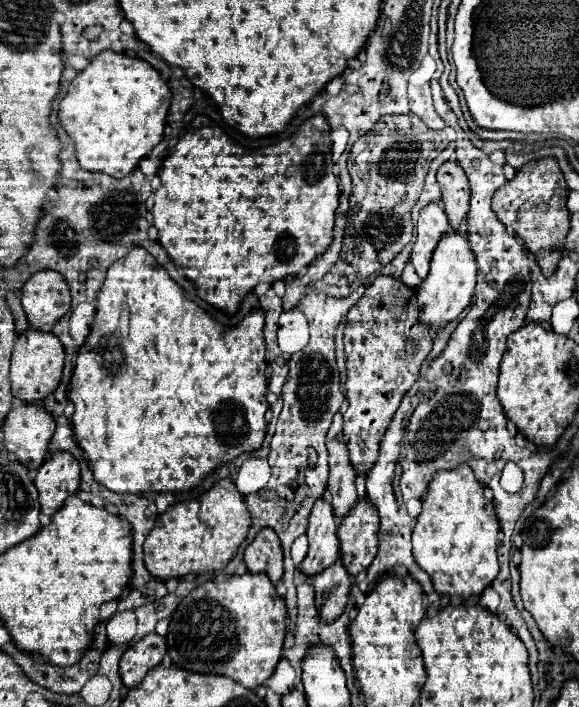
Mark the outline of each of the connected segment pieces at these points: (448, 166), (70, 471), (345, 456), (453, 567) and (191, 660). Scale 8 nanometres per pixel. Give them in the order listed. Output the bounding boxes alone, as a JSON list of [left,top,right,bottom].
[[437,162,469,230],[35,452,79,516],[327,412,357,516],[413,464,499,596],[167,574,287,688]]

